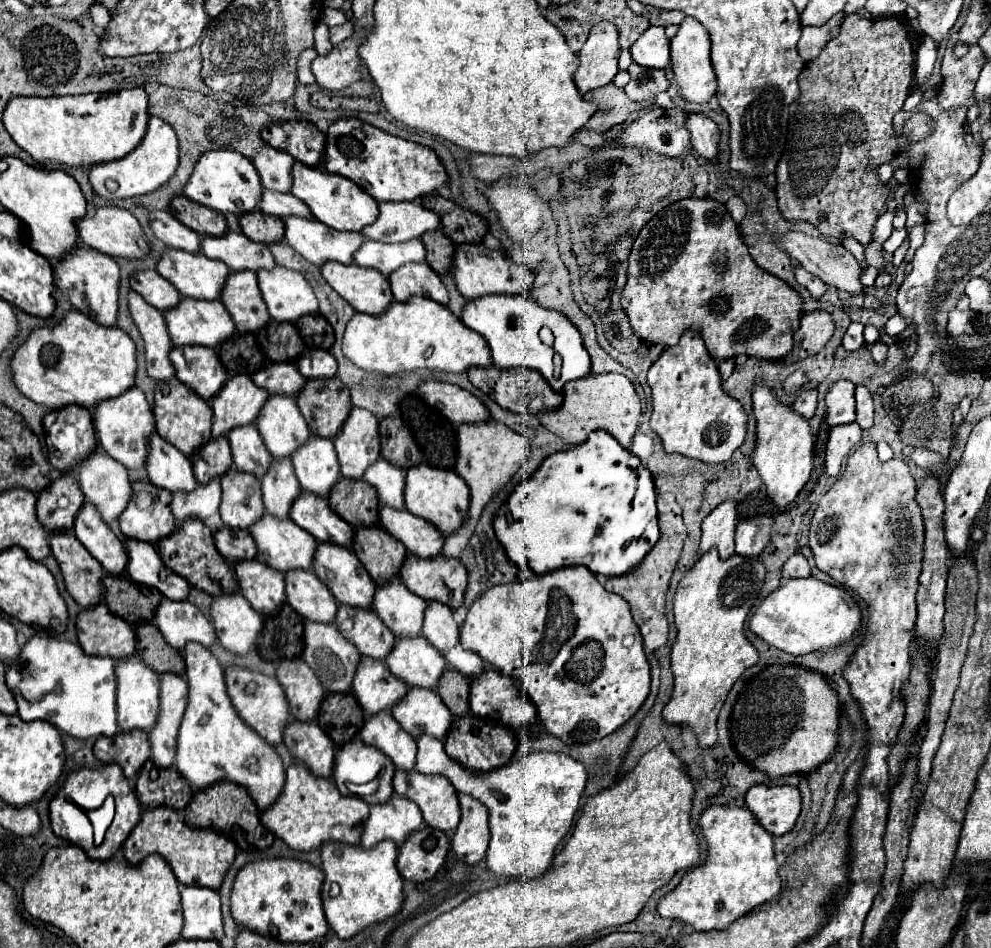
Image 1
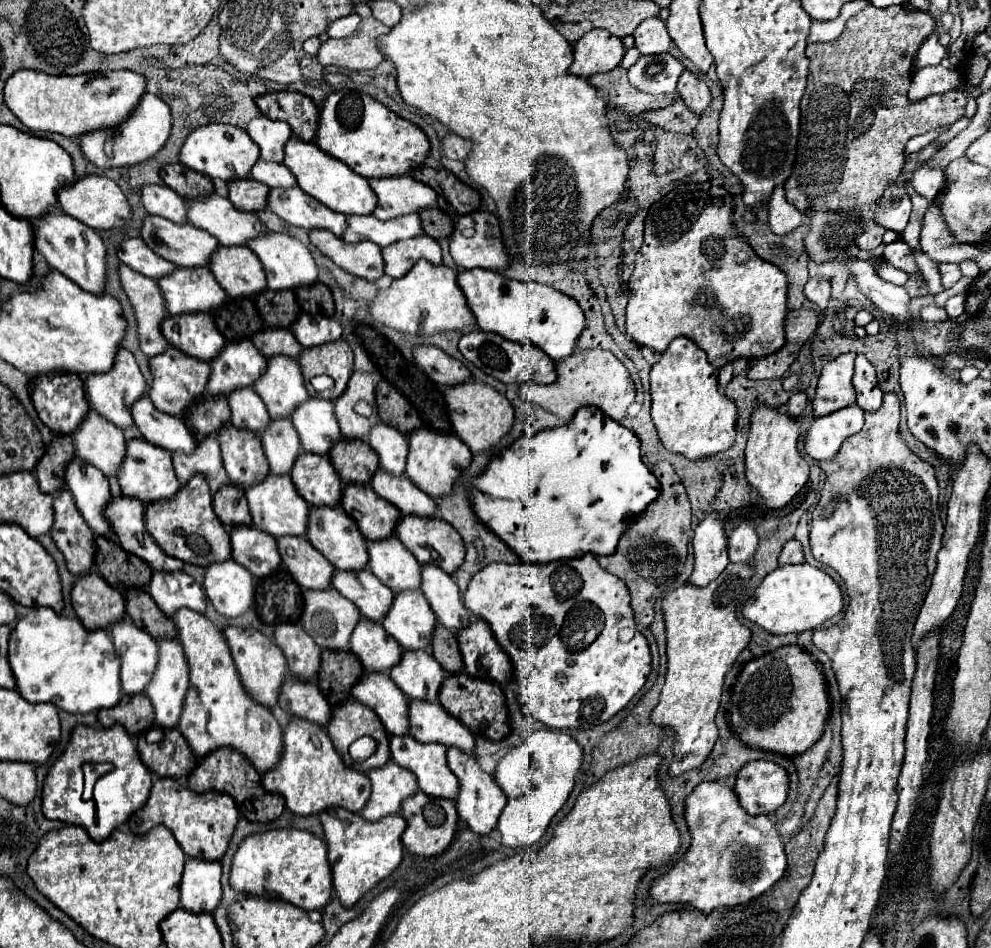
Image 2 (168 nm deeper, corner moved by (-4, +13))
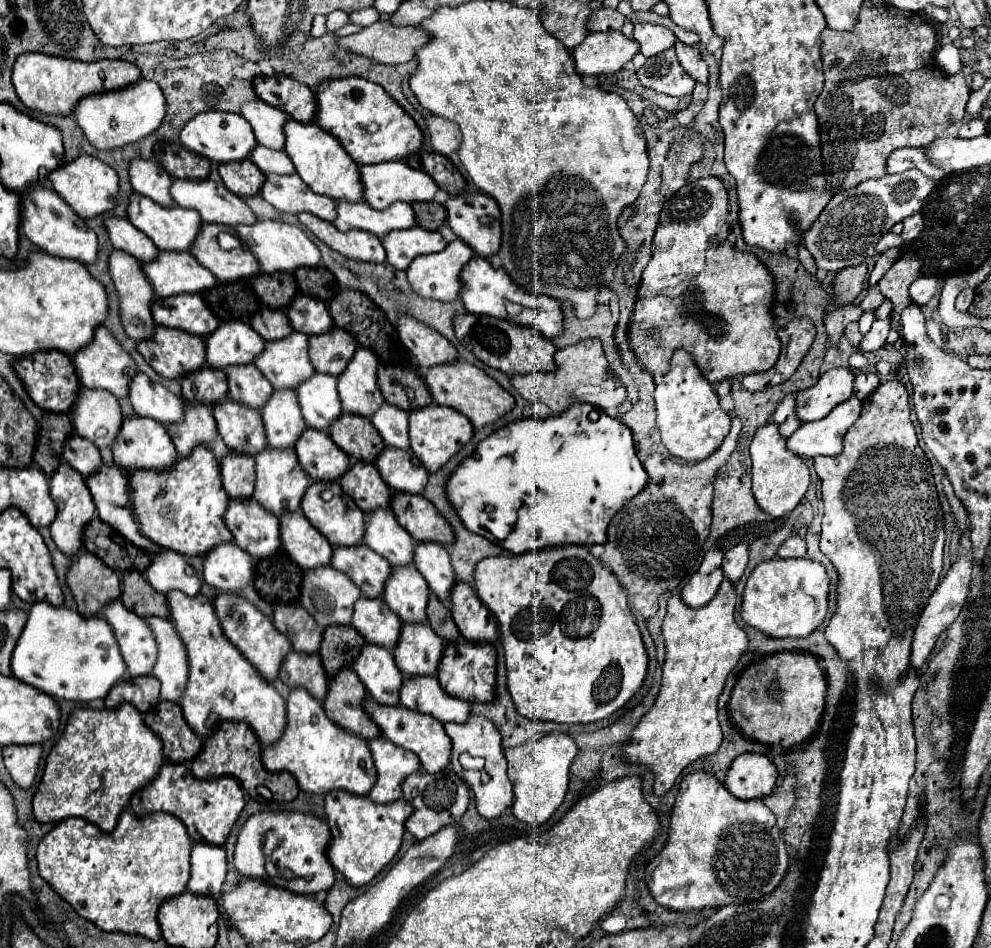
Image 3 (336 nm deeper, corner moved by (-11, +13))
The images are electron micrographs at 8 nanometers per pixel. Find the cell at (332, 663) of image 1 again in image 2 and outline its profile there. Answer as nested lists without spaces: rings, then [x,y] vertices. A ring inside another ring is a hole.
[[[335,588],[305,592],[305,610],[301,616],[301,626],[321,650],[347,650],[349,638],[359,620],[361,620],[359,610],[351,602],[347,602]]]

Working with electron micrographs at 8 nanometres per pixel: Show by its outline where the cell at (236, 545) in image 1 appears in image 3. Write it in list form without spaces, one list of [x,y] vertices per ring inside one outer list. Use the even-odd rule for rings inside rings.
[[[232,450],[220,460],[224,490],[230,498],[250,498],[254,490],[254,458],[234,454]]]

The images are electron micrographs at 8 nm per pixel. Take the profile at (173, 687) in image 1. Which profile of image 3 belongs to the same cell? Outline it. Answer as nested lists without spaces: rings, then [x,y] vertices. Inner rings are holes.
[[[146,616],[150,630],[158,642],[158,658],[152,674],[160,680],[160,700],[178,702],[188,682],[188,658],[184,644],[168,618]]]

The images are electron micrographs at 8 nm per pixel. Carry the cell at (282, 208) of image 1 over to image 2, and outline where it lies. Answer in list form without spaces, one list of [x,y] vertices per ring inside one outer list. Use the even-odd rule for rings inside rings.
[[[259,160],[251,170],[251,178],[257,182],[265,182],[265,186],[269,186],[269,188],[297,186],[295,176],[289,172],[289,168],[285,164],[277,164],[277,162]]]

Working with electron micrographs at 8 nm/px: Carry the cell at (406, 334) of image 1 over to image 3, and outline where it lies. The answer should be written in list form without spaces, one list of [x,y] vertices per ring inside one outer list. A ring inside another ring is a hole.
[[[456,238],[442,252],[422,254],[408,266],[412,290],[424,298],[452,302],[460,296],[462,266],[474,256],[474,250]]]

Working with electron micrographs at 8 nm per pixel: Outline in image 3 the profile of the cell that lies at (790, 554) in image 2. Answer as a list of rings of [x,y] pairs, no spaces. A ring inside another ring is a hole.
[[[790,536],[780,548],[778,548],[780,558],[804,558],[806,556],[806,542],[800,536]]]

